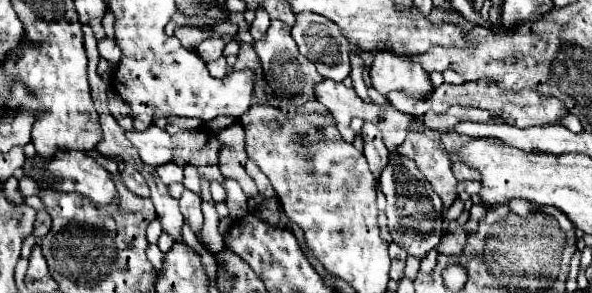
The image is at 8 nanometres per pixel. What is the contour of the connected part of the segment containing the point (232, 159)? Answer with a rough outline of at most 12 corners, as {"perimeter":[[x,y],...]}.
{"perimeter":[[241,123],[221,129],[221,173],[239,181],[247,197],[257,195],[245,173],[245,131]]}

